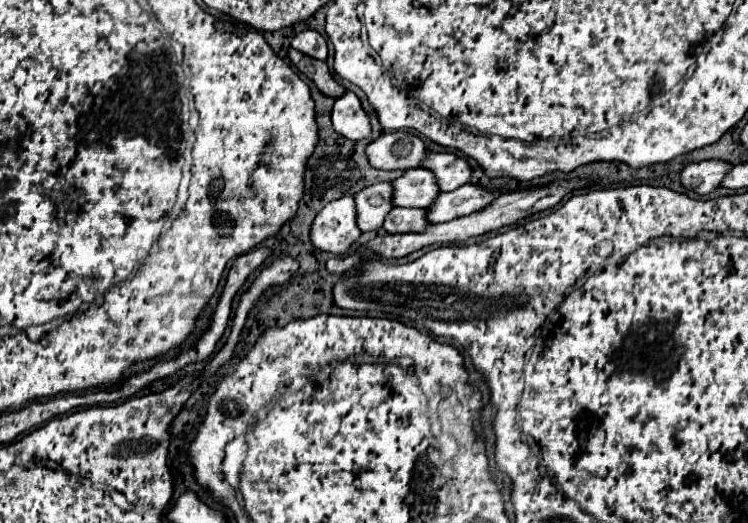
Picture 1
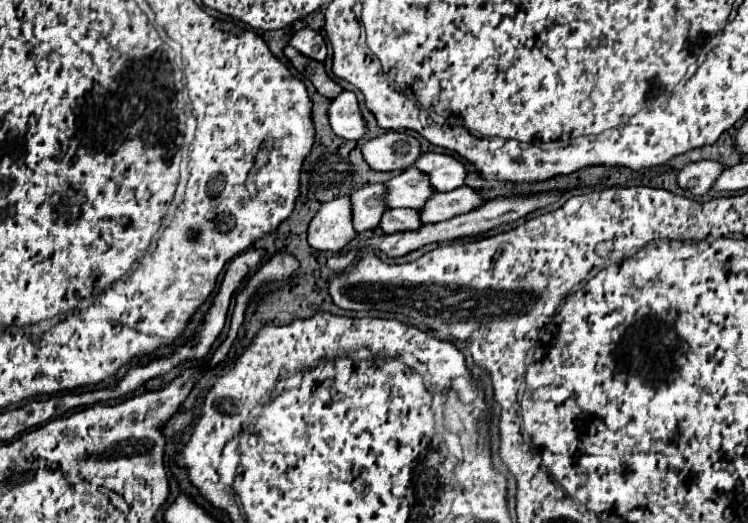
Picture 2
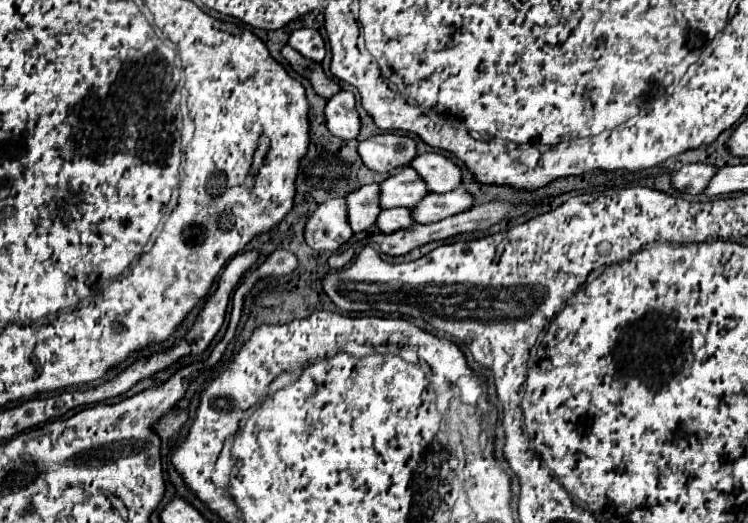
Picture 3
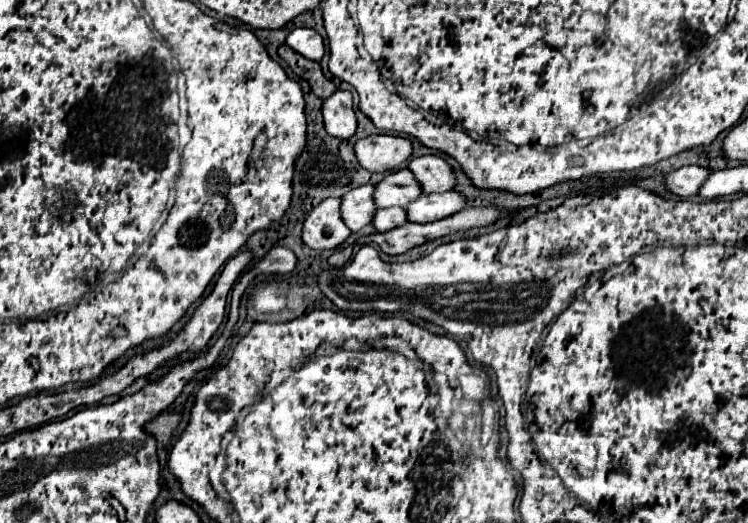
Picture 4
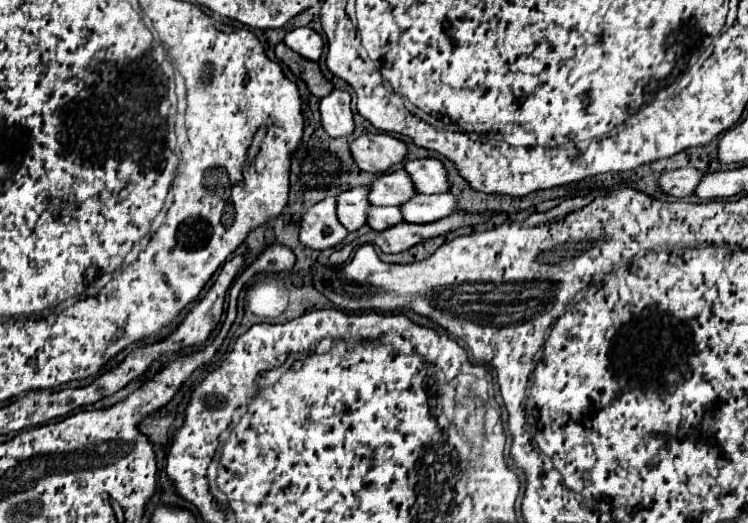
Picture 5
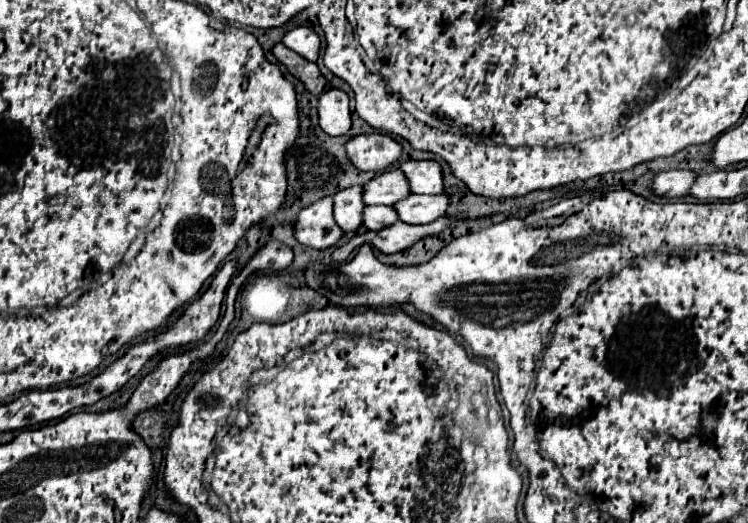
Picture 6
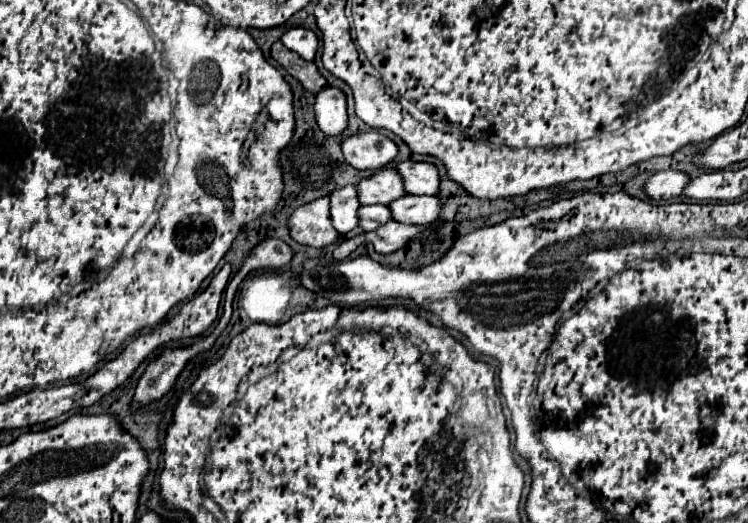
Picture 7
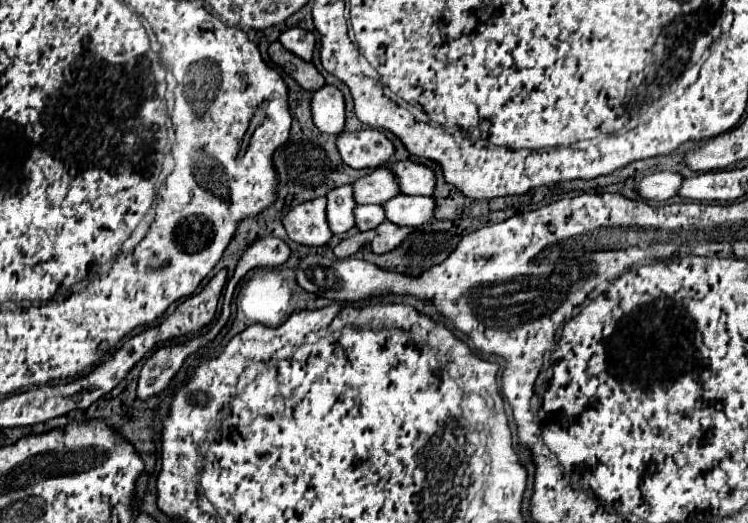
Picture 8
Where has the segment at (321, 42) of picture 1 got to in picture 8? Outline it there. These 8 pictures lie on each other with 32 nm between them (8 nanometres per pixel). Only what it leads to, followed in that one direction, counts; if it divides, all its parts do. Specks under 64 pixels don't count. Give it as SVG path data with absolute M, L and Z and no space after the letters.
M288 28L280 34L278 40L288 52L296 54L298 58L312 60L312 50L314 50L314 42L316 42L312 32L306 32L302 28Z

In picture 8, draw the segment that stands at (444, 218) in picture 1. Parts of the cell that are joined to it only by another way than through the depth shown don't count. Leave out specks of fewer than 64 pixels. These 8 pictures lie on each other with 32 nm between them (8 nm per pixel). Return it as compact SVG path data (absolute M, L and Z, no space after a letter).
M394 196L388 204L382 204L386 220L398 226L420 226L434 216L432 196Z

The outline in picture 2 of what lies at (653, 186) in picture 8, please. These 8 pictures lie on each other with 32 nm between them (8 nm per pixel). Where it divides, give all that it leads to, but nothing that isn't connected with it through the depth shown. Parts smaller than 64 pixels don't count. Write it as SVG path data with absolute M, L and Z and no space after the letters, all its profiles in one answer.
M694 162L694 164L686 164L678 176L676 176L676 184L682 190L690 190L694 196L702 196L710 190L710 186L714 184L714 180L720 176L720 172L724 170L722 164L718 162Z

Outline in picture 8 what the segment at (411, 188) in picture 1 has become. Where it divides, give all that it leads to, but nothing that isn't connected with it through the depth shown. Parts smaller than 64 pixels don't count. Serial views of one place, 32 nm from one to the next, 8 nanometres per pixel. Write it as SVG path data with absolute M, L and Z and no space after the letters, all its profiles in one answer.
M380 166L374 172L358 178L352 188L356 204L382 204L400 194L396 178L386 166Z

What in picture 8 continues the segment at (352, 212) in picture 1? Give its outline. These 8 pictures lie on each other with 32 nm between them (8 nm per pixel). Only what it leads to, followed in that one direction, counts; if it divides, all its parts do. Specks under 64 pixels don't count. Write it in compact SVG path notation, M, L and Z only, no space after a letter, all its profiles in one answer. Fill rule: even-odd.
M314 198L290 208L282 224L288 238L304 246L324 246L332 238L326 222L326 198ZM300 206L306 208L300 210Z

